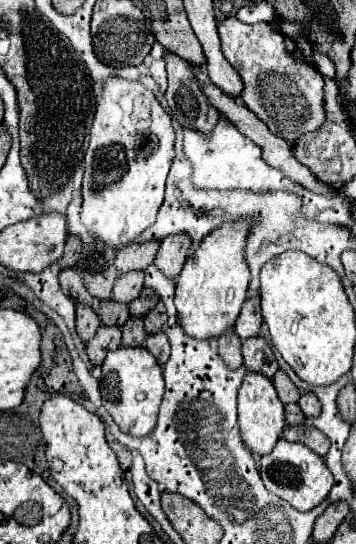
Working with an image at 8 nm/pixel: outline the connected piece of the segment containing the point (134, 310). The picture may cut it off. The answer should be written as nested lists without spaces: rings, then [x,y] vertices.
[[[143,290],[139,294],[139,298],[135,298],[135,302],[129,306],[129,314],[131,318],[145,318],[147,312],[155,306],[155,302],[159,302],[159,296],[153,294],[153,290]]]

